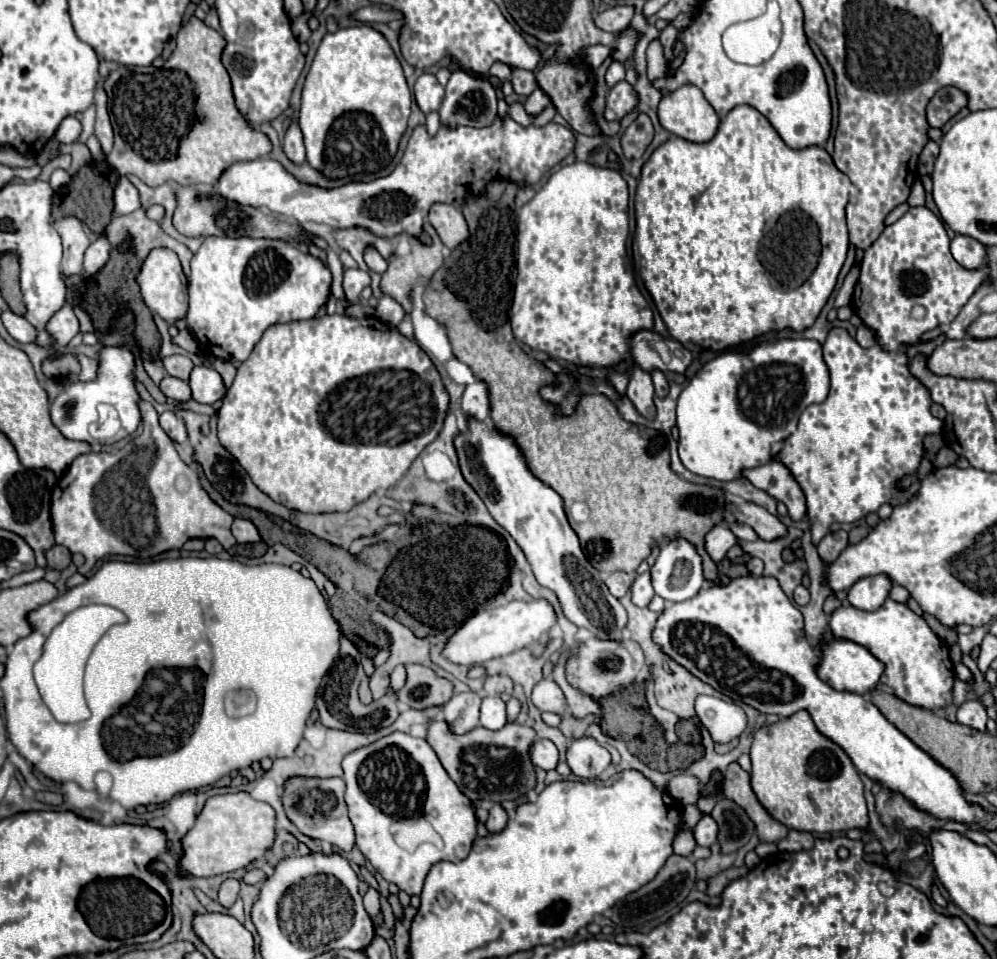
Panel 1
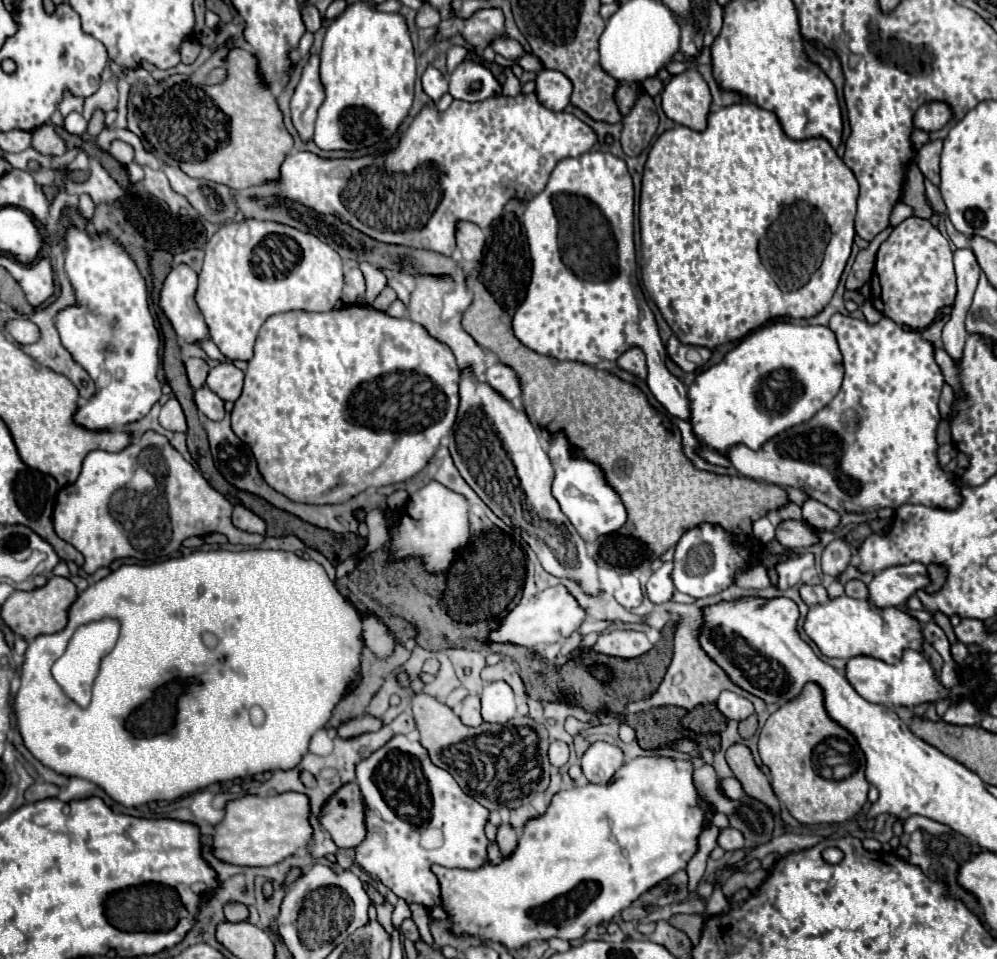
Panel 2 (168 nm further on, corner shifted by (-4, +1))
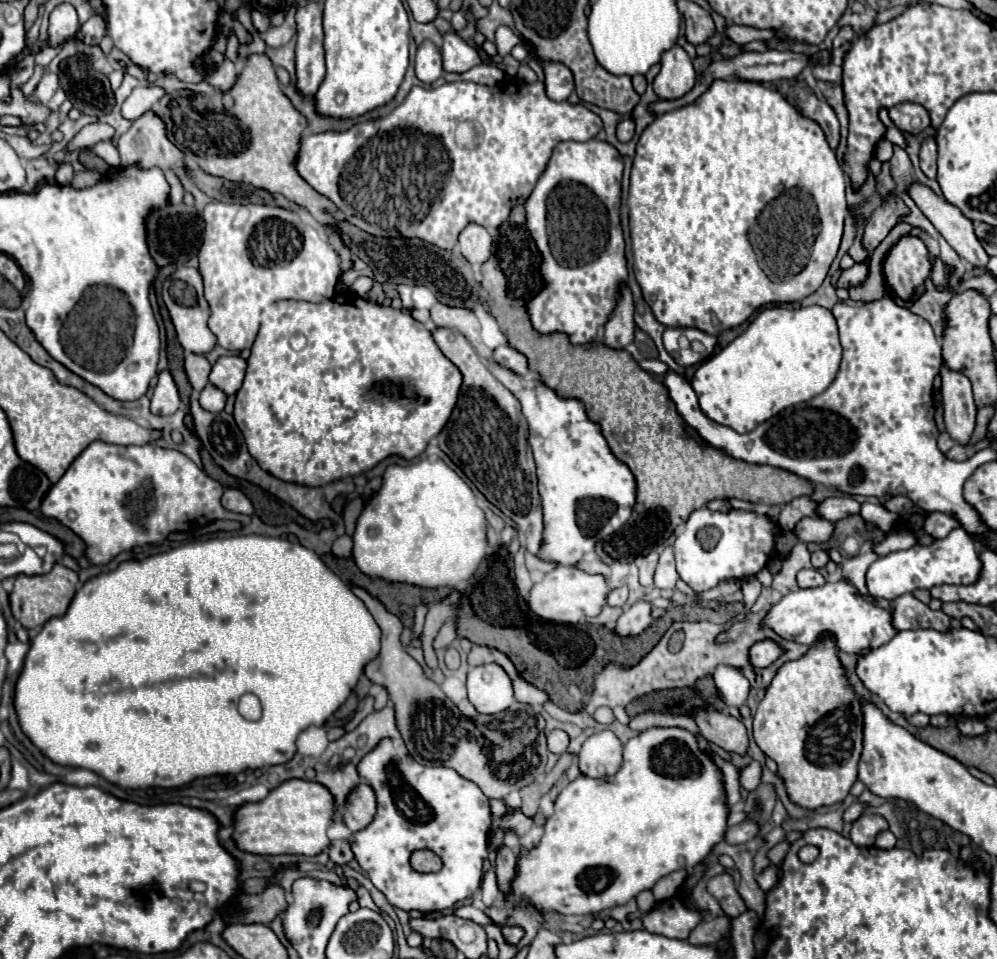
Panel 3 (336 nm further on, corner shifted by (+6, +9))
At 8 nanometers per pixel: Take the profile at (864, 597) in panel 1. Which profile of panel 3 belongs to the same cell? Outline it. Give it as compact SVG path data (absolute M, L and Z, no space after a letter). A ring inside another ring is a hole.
M956 528L944 540L936 540L932 546L916 544L910 550L892 552L888 556L878 558L866 574L868 592L874 598L896 600L906 592L914 592L916 588L932 588L938 584L972 584L980 572L980 558L976 552L976 544L964 528Z

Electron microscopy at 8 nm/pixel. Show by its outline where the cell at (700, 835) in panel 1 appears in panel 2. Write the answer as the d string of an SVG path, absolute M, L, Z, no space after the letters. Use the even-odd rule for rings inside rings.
M724 828L720 832L720 838L718 838L718 844L724 848L724 850L742 850L746 846L746 840L742 836L740 830L736 828Z

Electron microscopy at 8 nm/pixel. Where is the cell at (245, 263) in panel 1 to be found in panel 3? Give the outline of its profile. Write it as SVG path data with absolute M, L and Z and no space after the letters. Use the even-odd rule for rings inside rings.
M212 202L202 216L206 228L198 252L198 270L204 280L204 298L210 306L208 328L222 348L240 352L252 346L260 326L262 304L278 300L324 302L334 296L340 258L300 214L274 206ZM268 248L284 250L284 262L266 268L262 262L270 258L264 252Z

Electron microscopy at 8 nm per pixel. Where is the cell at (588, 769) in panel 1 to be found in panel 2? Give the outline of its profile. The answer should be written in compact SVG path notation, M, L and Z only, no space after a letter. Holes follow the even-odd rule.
M594 742L582 756L582 770L592 784L608 784L614 772L624 764L624 760L626 756L618 746Z

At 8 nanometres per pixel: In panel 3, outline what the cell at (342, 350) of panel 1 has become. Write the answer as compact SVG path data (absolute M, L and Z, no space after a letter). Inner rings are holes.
M348 292L344 296L340 294L340 296L326 300L326 302L320 302L320 304L298 302L298 300L278 300L278 302L270 304L268 308L264 308L264 312L262 312L260 330L258 330L258 336L256 336L252 348L250 348L246 376L244 376L242 388L236 394L234 420L240 428L240 432L244 434L244 440L248 444L252 458L268 474L272 474L284 482L294 482L294 484L304 484L304 486L320 486L320 484L326 486L326 484L330 484L334 480L342 480L346 476L364 474L388 456L400 456L404 460L412 460L412 458L420 456L426 450L430 438L434 438L444 428L444 424L448 422L452 408L456 404L456 398L458 398L460 384L462 384L460 370L440 352L438 344L434 342L430 328L420 324L418 320L414 320L410 314L404 314L402 310L394 310L390 306L368 302L368 300L364 300L352 292ZM294 334L306 336L306 346L302 350L294 350L290 346L290 338Z

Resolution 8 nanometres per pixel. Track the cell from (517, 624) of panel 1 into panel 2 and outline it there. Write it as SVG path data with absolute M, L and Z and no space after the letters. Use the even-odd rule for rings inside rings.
M564 584L550 586L536 596L532 596L528 602L520 602L500 624L498 630L490 632L490 640L498 642L512 642L512 644L522 644L526 648L534 648L540 644L554 644L558 640L568 638L574 634L580 624L586 618L586 610L576 602L576 598L566 590Z

